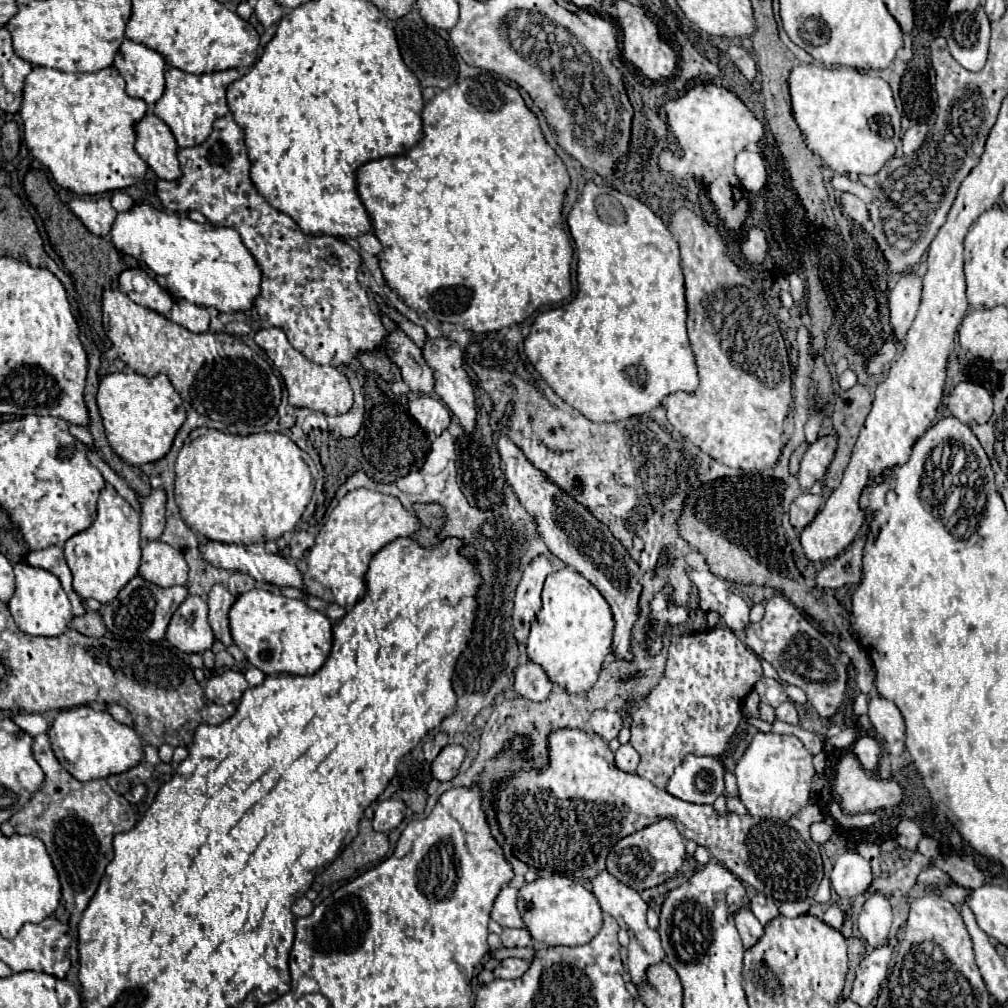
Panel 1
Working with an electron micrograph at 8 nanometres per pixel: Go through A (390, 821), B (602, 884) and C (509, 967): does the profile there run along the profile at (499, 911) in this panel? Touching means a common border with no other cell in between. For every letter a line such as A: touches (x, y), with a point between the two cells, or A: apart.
A: apart
B: apart
C: apart

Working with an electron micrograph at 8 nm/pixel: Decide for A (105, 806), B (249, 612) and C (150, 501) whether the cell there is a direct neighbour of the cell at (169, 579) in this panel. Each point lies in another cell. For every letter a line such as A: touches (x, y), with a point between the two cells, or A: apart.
A: apart
B: apart
C: touches (151, 540)

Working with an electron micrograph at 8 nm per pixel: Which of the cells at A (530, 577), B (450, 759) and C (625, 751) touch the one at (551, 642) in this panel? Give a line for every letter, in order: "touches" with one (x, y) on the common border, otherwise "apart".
A: touches (540, 604)
B: apart
C: apart

